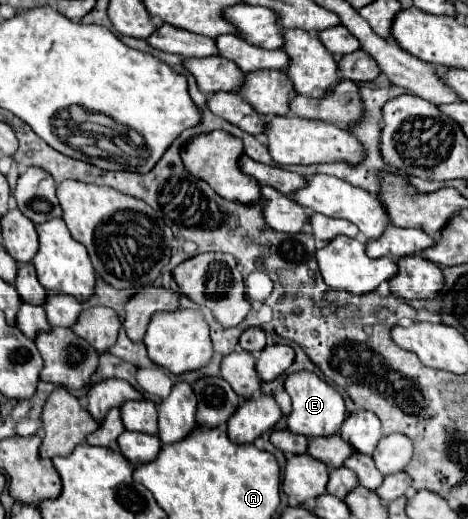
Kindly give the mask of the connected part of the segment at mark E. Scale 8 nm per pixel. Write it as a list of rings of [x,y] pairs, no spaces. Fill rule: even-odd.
[[[299,371],[299,373],[291,373],[285,379],[285,391],[291,395],[291,401],[293,401],[293,411],[287,417],[289,431],[301,433],[305,437],[331,437],[339,433],[347,417],[345,403],[343,403],[343,397],[329,383],[325,383],[323,379],[319,379],[309,371]]]

